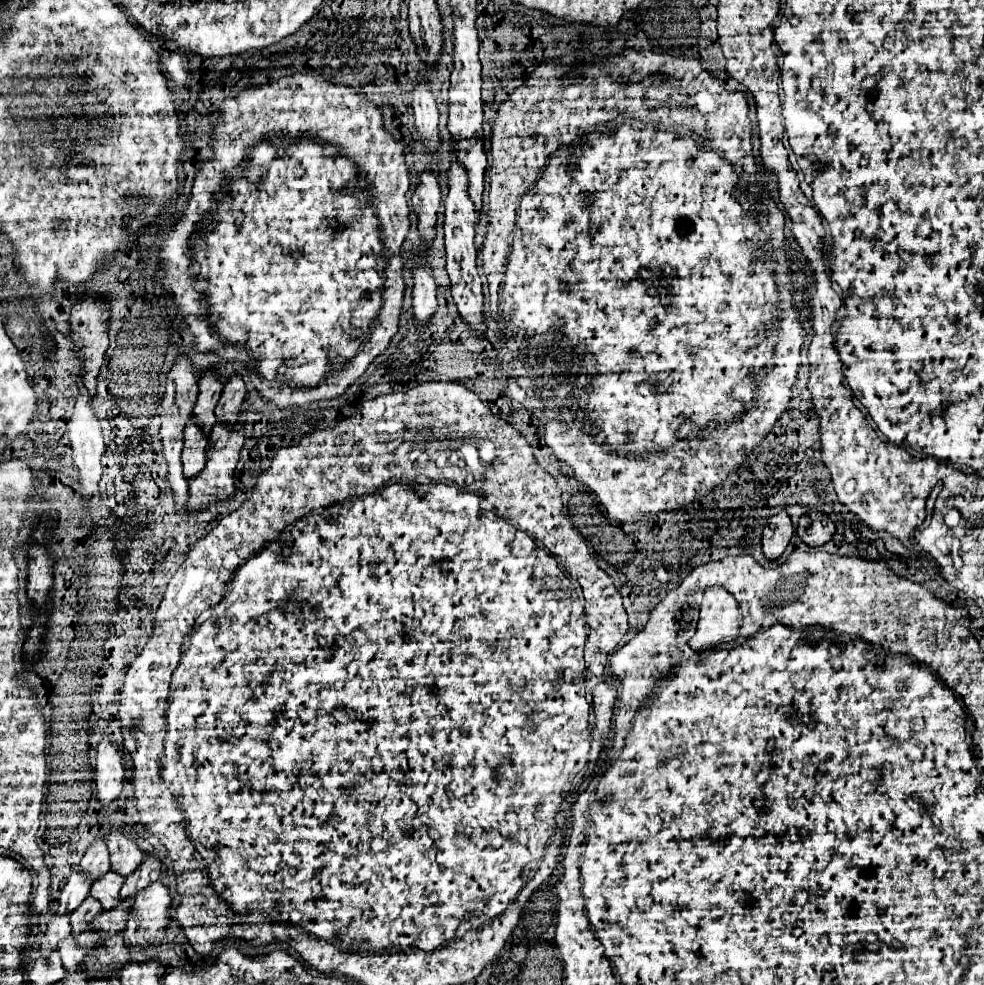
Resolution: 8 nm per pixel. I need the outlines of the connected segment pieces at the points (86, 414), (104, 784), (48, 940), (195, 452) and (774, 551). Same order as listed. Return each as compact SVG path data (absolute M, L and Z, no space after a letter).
M79 386L79 398L69 420L69 440L73 448L73 464L79 472L81 498L89 500L99 494L101 480L101 454L105 450L103 436L99 428L99 420L91 408L93 398L87 394L83 386Z
M105 736L97 748L95 798L103 806L109 806L113 800L119 798L123 780L125 780L125 766L123 766L121 752L117 752L117 748L113 748L113 744L109 742L109 736Z
M63 914L63 916L53 916L51 924L47 926L47 932L43 936L43 944L39 948L41 956L43 958L49 958L49 954L53 950L59 948L59 942L65 940L67 936L71 934L71 924L69 924L69 914Z
M191 418L187 428L185 428L185 440L183 440L183 452L181 452L183 476L187 480L195 478L203 470L203 466L205 466L205 448L207 448L207 436L203 436L199 432L199 426Z
M785 512L775 514L769 518L765 530L763 530L763 554L767 560L779 560L785 552L789 540L793 536L793 524L791 518Z

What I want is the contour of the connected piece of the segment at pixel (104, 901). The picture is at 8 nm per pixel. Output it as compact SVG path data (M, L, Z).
M107 872L107 876L103 876L103 880L99 880L99 884L91 886L91 896L95 900L101 902L103 910L113 910L119 904L119 890L123 886L123 878L115 876L115 872Z

